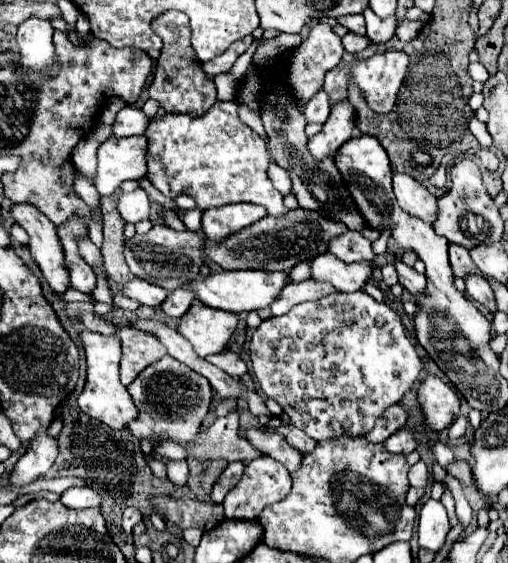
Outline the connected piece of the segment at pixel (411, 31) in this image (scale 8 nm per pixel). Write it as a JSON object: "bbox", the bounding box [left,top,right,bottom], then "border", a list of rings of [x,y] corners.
{"bbox":[397,20,421,42],"border":[[[403,20],[403,24],[397,28],[397,36],[407,42],[407,40],[413,40],[421,30],[421,22],[409,22],[409,20]]]}

